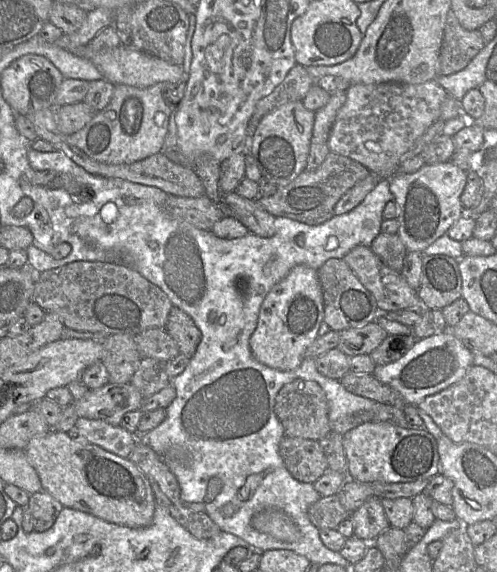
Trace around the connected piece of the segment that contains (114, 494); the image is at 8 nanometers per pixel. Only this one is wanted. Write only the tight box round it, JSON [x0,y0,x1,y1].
[24,429,156,529]

